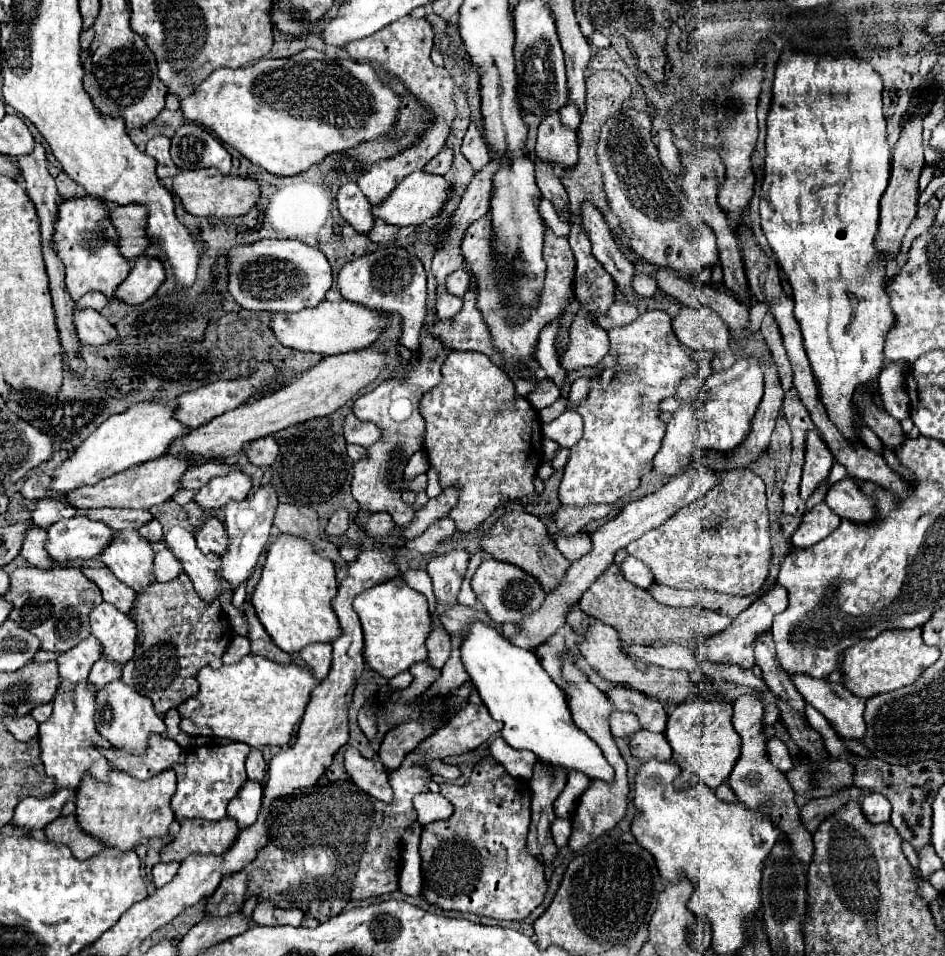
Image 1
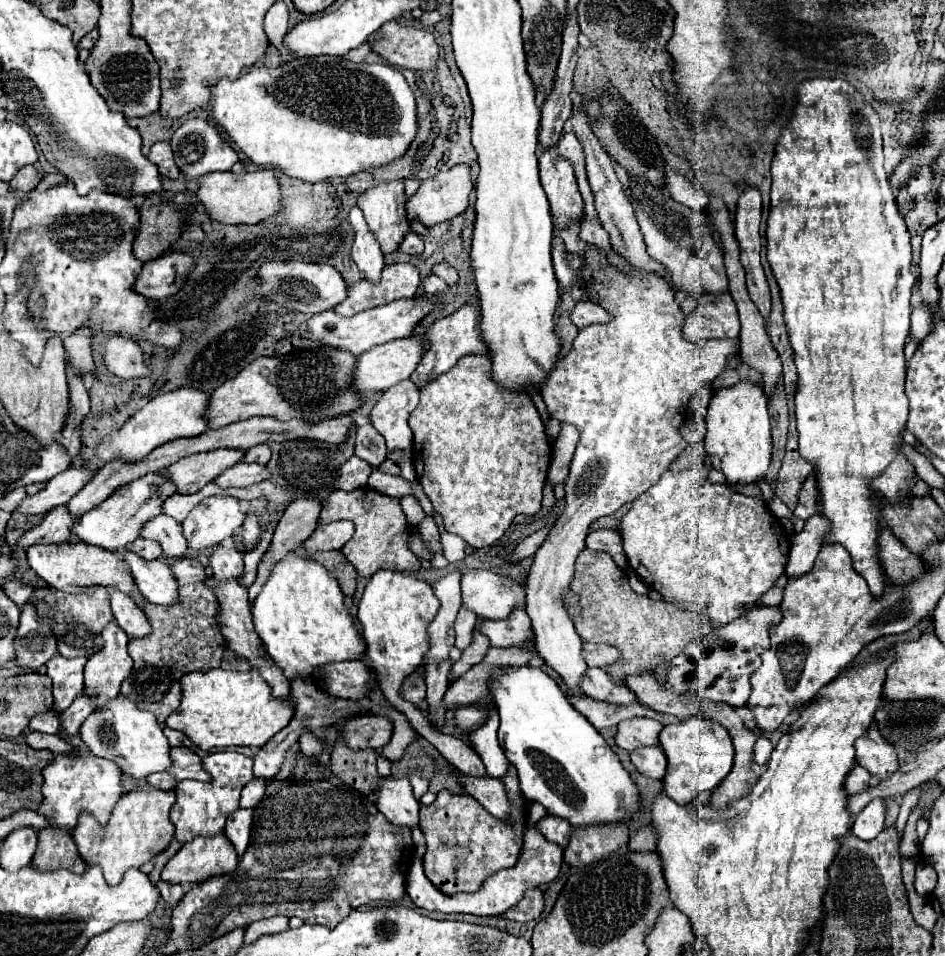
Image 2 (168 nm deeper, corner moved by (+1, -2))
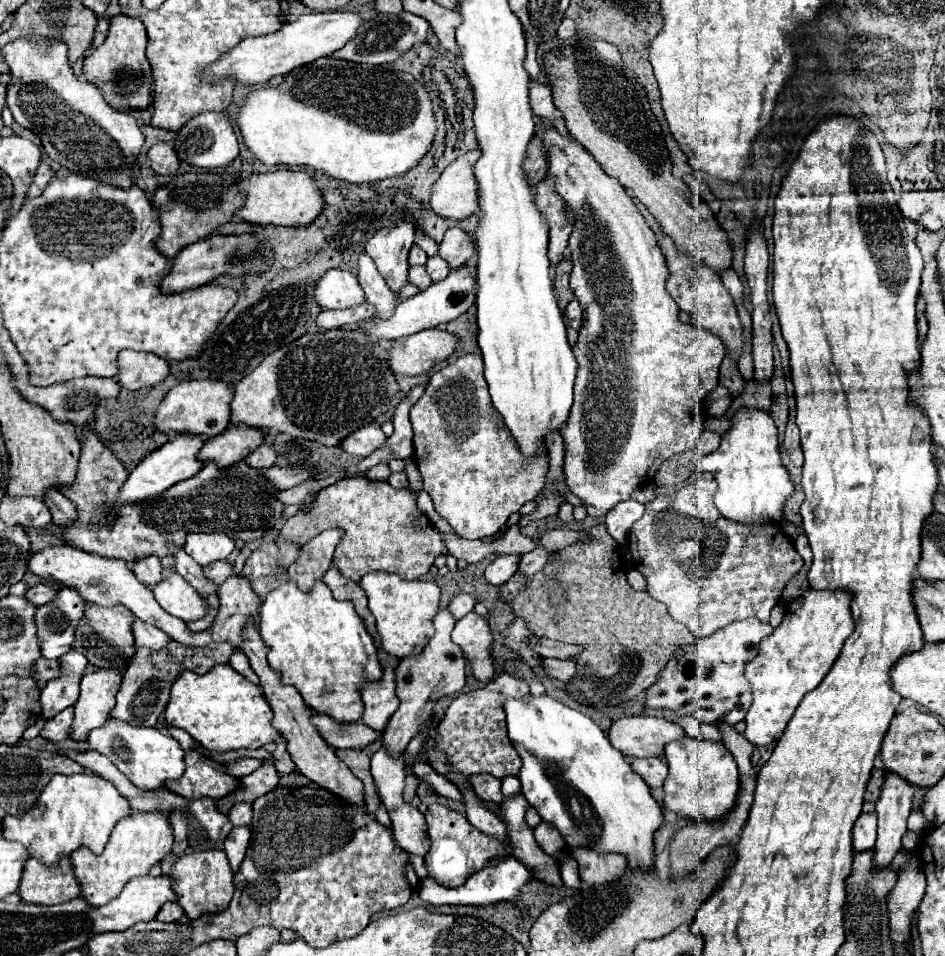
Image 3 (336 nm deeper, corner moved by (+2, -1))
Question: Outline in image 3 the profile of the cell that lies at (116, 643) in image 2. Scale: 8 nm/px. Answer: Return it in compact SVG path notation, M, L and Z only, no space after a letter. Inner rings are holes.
M97 670L81 678L81 696L75 704L75 716L69 730L73 740L85 742L91 728L99 728L109 720L119 684L121 672L115 670Z

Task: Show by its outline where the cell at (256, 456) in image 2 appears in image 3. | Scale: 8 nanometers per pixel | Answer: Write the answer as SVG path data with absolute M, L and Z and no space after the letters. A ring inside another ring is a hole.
M263 444L263 446L259 446L255 452L251 452L245 460L247 460L247 464L251 464L253 468L271 468L273 464L275 464L275 450L273 450L273 446L269 446L269 444Z

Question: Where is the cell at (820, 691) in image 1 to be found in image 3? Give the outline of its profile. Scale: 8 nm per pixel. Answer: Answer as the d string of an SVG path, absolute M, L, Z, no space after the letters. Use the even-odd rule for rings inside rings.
M887 772L887 784L877 800L877 844L873 872L889 868L895 854L901 850L901 836L907 832L907 816L911 812L913 788L901 776Z

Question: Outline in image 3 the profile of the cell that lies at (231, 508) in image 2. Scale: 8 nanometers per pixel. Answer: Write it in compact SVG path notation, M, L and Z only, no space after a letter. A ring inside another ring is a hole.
M187 534L185 552L201 566L229 558L235 542L227 534Z

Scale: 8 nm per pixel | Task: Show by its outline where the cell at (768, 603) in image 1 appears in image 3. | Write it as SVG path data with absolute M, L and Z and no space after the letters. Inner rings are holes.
M755 618L735 620L719 628L715 634L697 640L691 646L683 646L659 672L655 684L647 688L645 708L671 710L677 716L693 716L703 724L729 724L735 726L747 714L751 706L751 688L743 676L745 664L757 654L759 644L773 632L771 624L763 624Z

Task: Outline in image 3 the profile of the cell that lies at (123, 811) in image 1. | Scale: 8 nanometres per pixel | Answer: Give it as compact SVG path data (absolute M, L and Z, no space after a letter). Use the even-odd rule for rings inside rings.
M151 812L151 814L133 814L131 818L123 818L111 832L111 838L105 846L101 856L91 854L87 848L79 848L71 854L71 864L75 876L81 884L81 896L91 906L105 906L109 900L117 898L123 886L137 876L147 876L149 870L159 864L173 846L173 832L169 828L169 820L165 814Z

